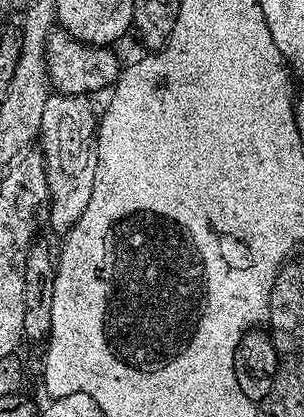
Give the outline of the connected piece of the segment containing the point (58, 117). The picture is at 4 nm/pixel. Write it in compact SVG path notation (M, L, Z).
M50 92L47 103L43 107L43 123L39 138L39 151L45 156L47 171L47 187L49 188L49 220L48 228L60 235L68 234L75 223L79 223L79 215L87 211L87 202L91 199L91 187L95 187L95 167L97 166L97 123L98 110L88 96L80 97L70 93Z

